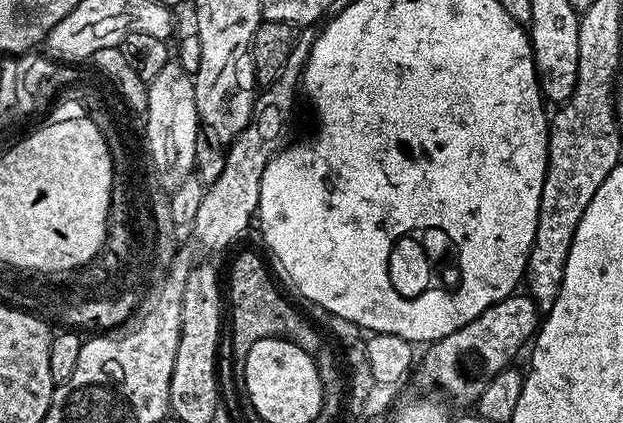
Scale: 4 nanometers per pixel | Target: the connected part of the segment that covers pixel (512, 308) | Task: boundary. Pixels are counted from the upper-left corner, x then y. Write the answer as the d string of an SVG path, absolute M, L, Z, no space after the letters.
M524 291L513 293L476 314L466 327L458 327L458 331L431 342L418 361L421 383L448 393L449 402L464 405L460 407L471 406L482 391L486 391L488 384L515 362L512 360L516 352L535 338L541 321L542 314L536 308L536 300Z

